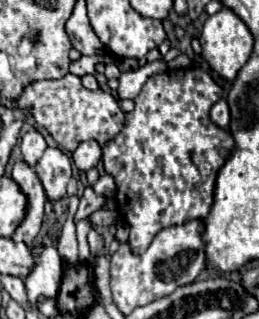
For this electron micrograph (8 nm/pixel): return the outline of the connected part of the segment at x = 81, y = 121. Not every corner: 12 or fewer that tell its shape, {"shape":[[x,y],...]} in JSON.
{"shape":[[72,73],[30,83],[18,107],[72,153],[124,127],[110,93]]}

